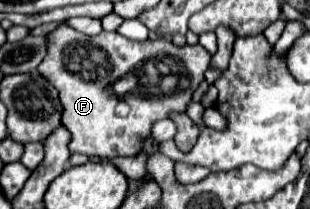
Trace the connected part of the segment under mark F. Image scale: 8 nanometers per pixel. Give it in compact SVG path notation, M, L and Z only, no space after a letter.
M63 24L55 32L51 32L49 38L51 38L51 44L47 46L47 58L39 64L39 74L45 76L59 90L59 98L61 98L61 104L63 104L63 126L73 136L71 138L71 144L69 144L69 150L71 152L81 152L81 154L87 154L87 156L97 156L101 160L113 160L117 156L137 156L141 152L141 148L143 148L143 140L147 136L151 136L153 122L163 120L163 118L169 118L173 112L187 112L187 106L189 106L189 102L193 98L193 92L197 90L199 82L203 80L203 72L209 66L209 52L203 46L199 46L199 44L197 46L187 46L187 44L185 46L175 46L167 38L135 42L135 40L129 40L129 38L121 36L119 32L101 32L97 36L85 36L85 34L73 30L67 24Z

